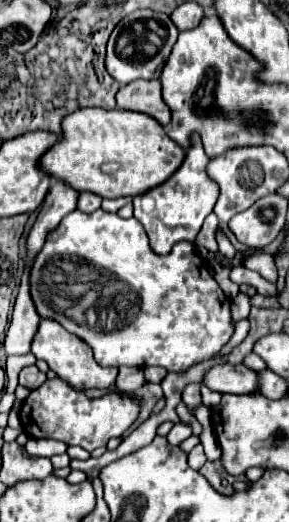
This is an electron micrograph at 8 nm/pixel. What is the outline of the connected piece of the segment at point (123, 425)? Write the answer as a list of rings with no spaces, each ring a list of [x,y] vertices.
[[[47,379],[37,387],[21,407],[23,429],[35,439],[57,439],[67,445],[79,445],[87,451],[105,447],[111,437],[121,437],[137,419],[139,403],[131,395],[105,395],[101,399],[87,399],[77,393],[63,379]]]

